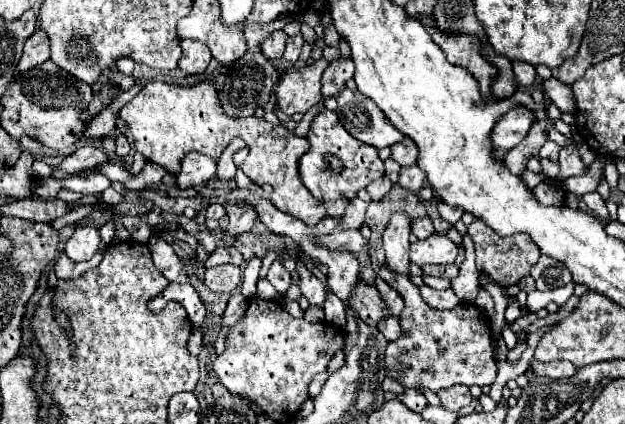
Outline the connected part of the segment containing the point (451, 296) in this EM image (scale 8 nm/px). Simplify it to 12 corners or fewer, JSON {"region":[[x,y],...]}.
{"region":[[419,287],[421,297],[435,309],[455,309],[461,299],[453,289]]}

